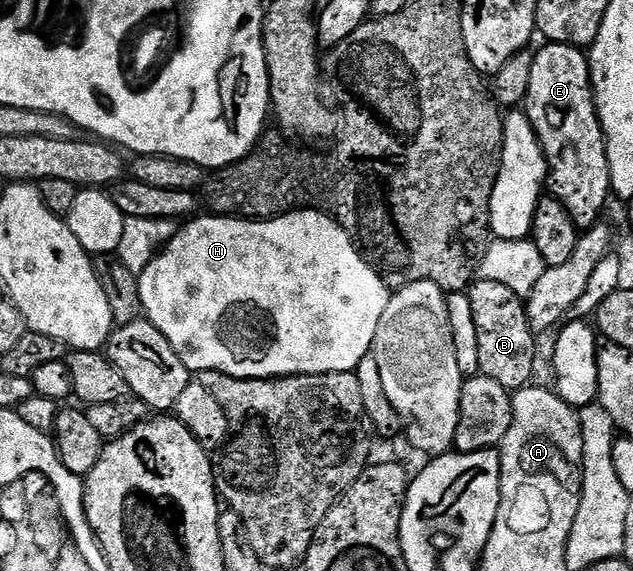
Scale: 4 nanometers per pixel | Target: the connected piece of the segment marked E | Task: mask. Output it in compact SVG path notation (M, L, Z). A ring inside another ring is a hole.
M552 42L544 45L543 51L538 51L533 60L533 68L529 72L529 92L527 93L527 101L525 103L525 113L527 119L533 124L537 140L541 144L543 154L547 158L547 181L546 189L549 191L550 197L561 200L561 204L565 204L565 208L569 212L569 216L573 216L576 226L580 231L586 232L593 226L600 225L603 209L607 206L607 198L612 197L611 177L609 176L609 160L607 159L607 139L603 136L603 125L599 123L599 113L595 111L595 96L591 92L591 63L588 55L584 53L578 46L566 46L560 42Z

